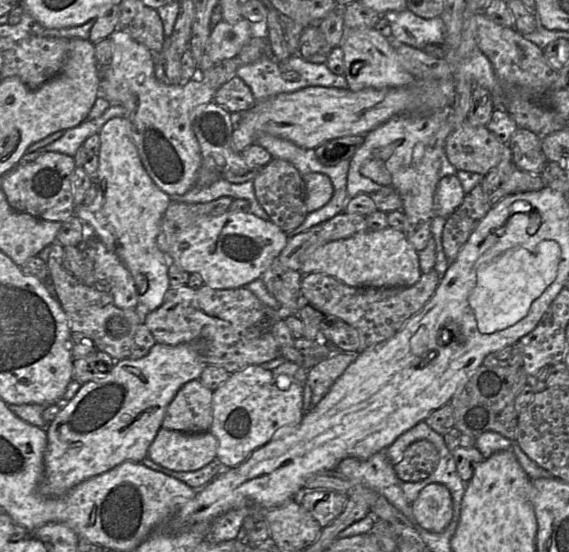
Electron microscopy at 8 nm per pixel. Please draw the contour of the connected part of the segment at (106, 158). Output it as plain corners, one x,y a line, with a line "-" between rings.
127,118
110,119
100,130
99,138
97,196
89,206
81,206
77,216
129,269
138,294
141,280
146,279
147,289
139,294
138,300
150,312
163,304
170,288
169,257
159,249
157,237
165,211
173,200
146,172
131,138

